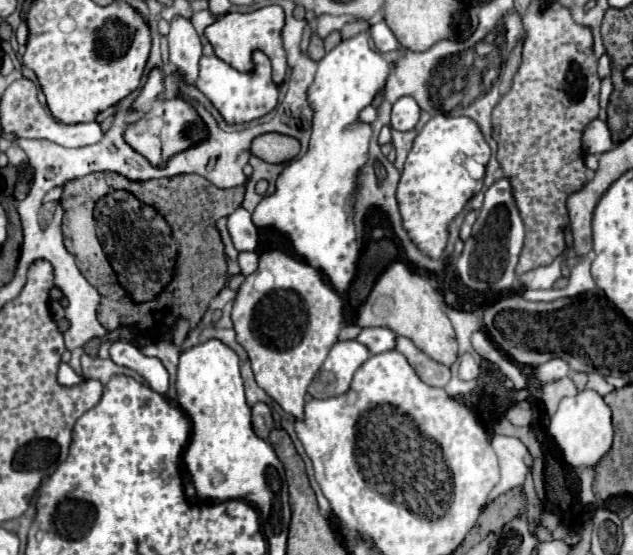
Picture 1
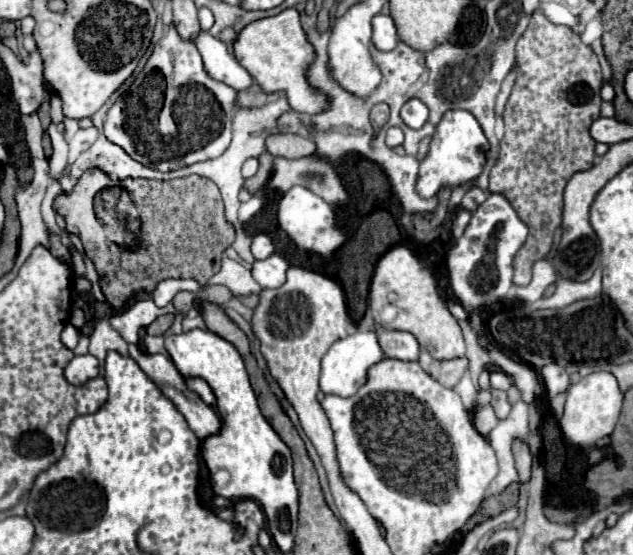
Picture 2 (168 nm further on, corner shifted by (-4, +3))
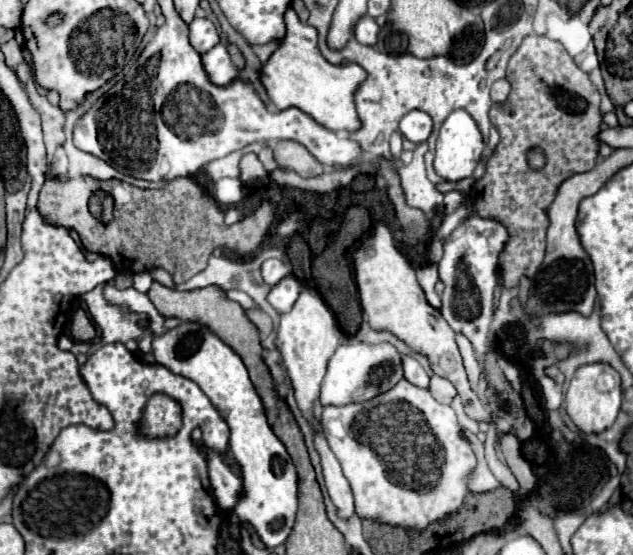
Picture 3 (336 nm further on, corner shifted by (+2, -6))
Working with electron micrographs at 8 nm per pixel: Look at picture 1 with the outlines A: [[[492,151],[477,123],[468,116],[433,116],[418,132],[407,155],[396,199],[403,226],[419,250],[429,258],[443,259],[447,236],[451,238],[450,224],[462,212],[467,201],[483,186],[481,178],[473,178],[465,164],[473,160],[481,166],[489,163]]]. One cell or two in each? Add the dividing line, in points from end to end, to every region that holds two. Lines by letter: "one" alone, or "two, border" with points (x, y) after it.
A: one

